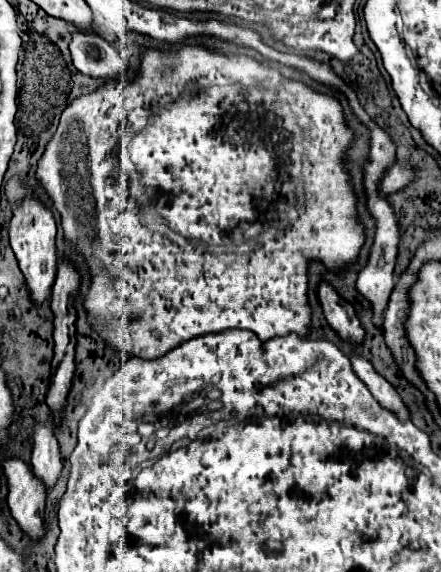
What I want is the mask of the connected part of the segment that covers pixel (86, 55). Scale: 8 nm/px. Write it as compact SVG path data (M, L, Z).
M75 32L69 50L73 56L73 66L85 76L103 80L121 78L129 68L129 62L97 34Z

